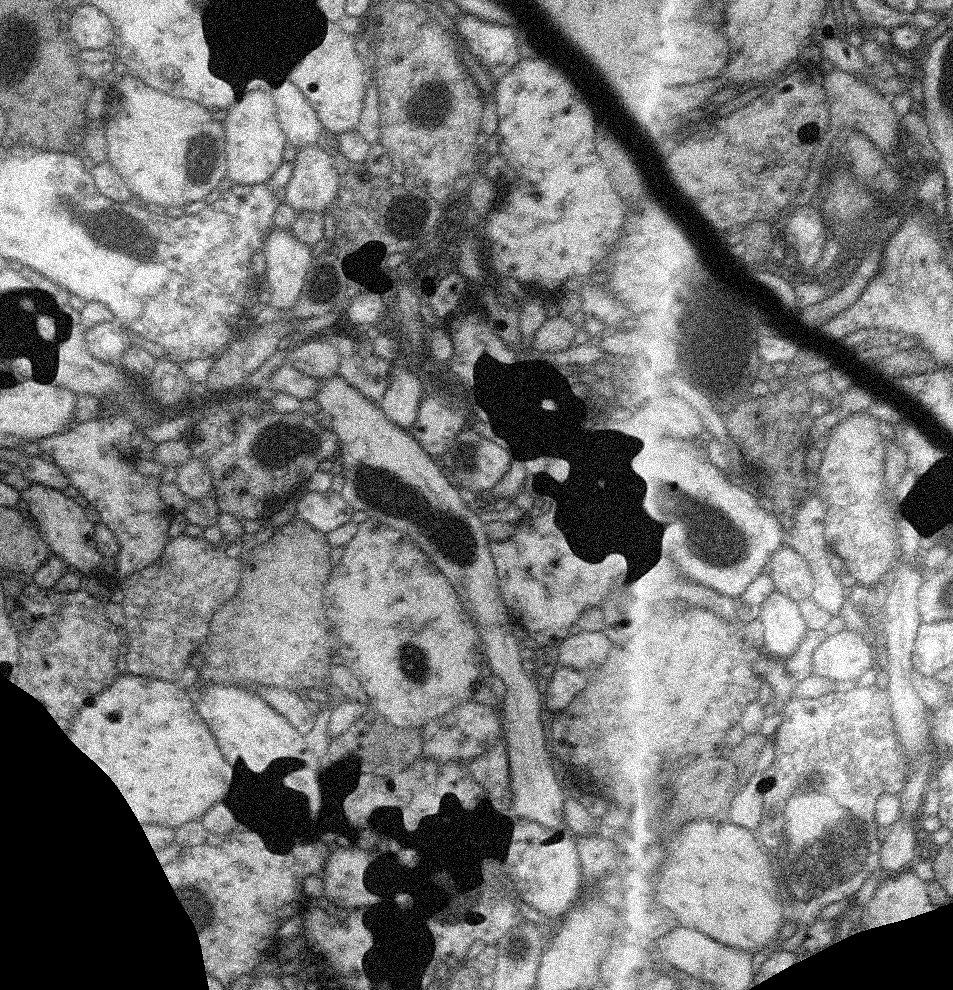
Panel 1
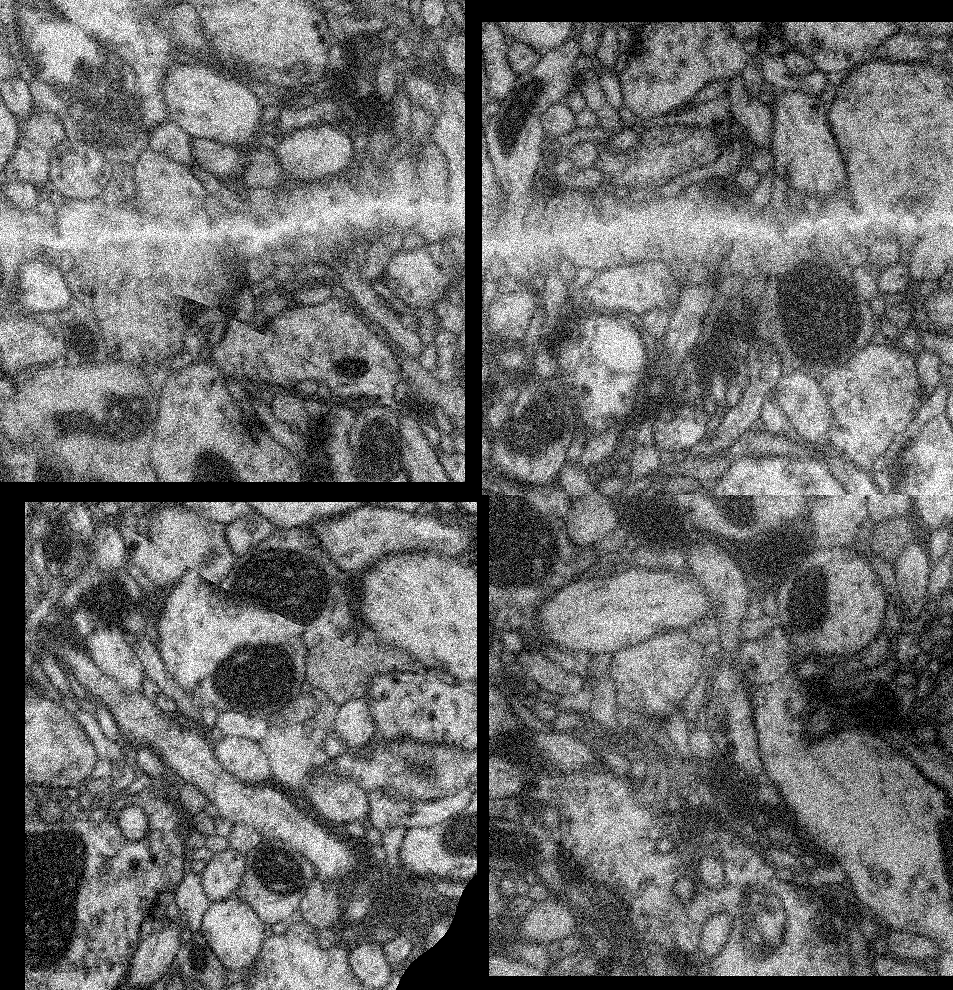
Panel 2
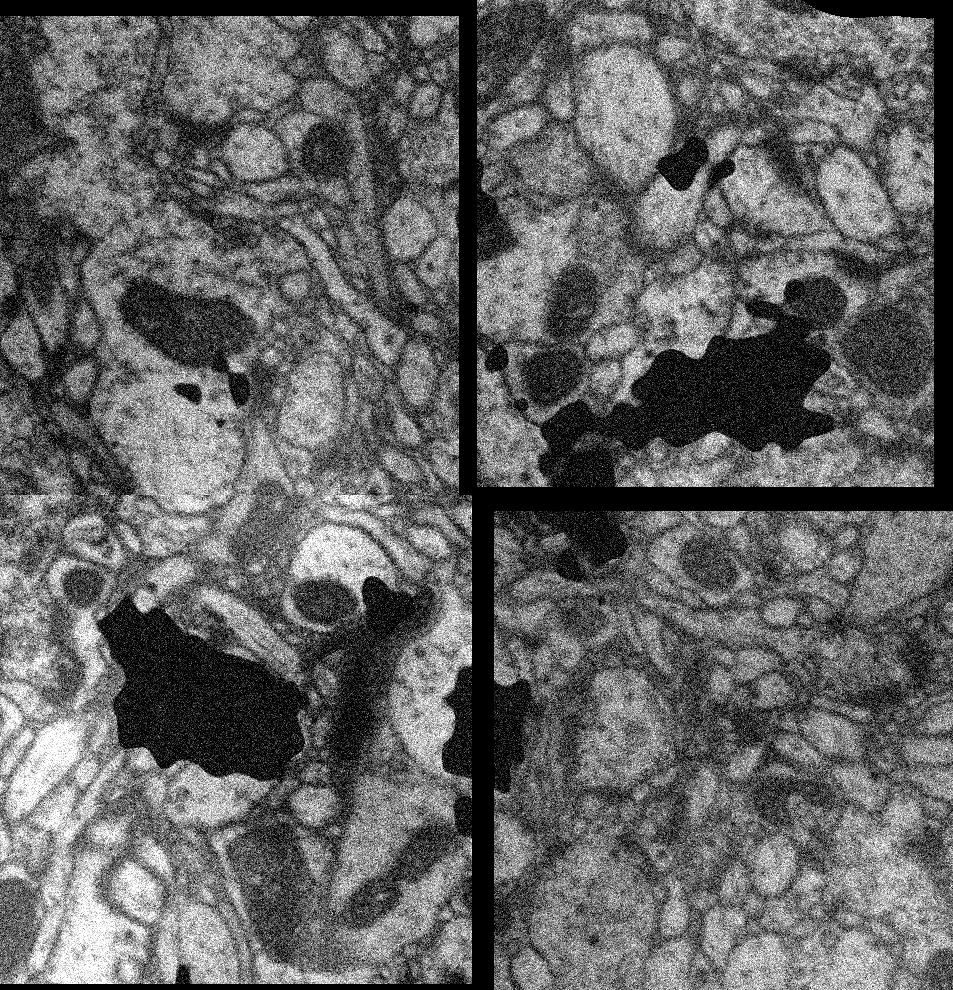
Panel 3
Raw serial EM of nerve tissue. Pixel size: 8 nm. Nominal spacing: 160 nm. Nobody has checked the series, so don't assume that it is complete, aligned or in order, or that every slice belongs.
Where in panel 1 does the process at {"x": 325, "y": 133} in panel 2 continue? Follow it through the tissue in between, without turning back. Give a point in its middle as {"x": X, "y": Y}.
{"x": 288, "y": 262}

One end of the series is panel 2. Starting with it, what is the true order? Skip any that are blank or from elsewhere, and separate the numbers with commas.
2, 3, 1

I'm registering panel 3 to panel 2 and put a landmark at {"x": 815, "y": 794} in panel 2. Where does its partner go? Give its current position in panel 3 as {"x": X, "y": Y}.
{"x": 178, "y": 497}

